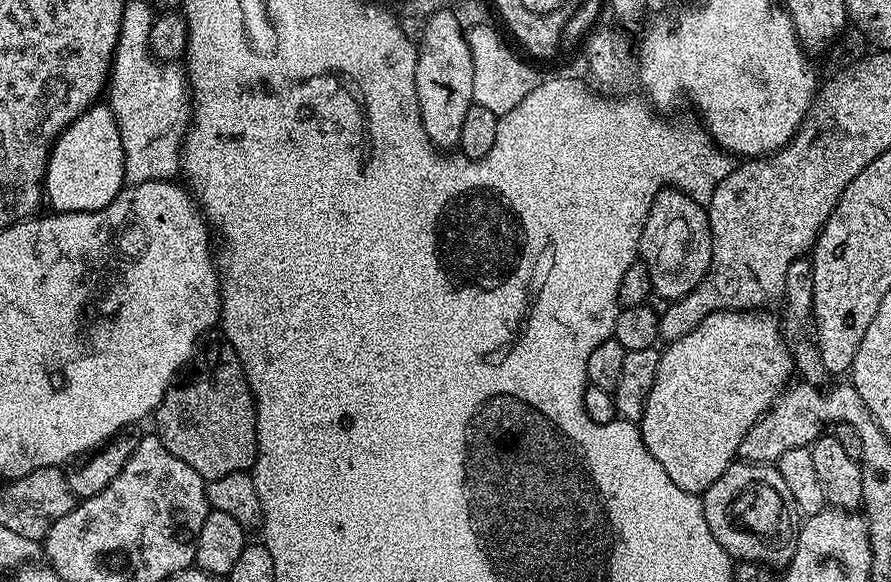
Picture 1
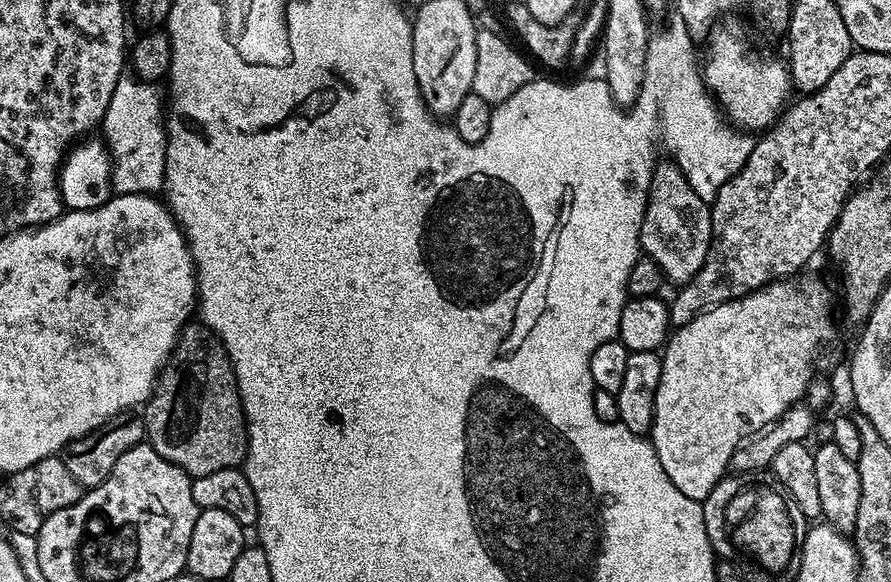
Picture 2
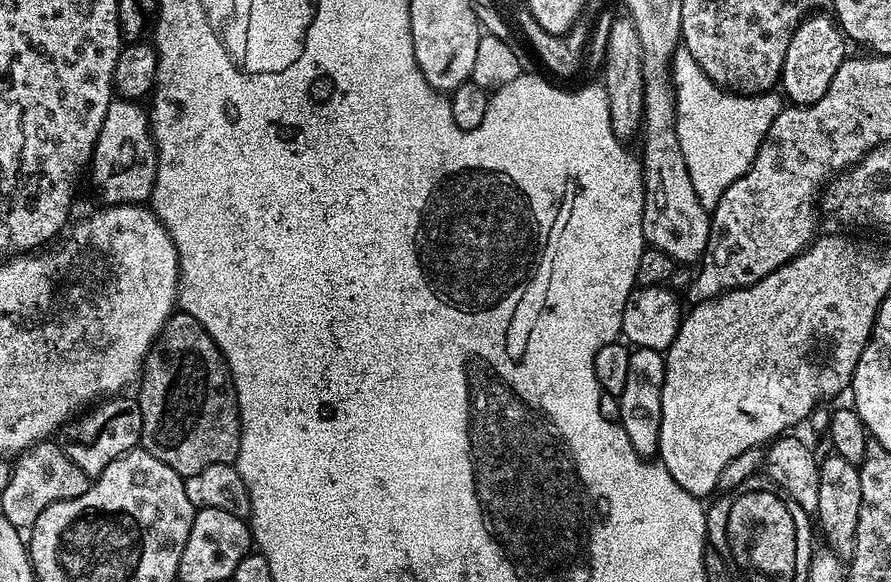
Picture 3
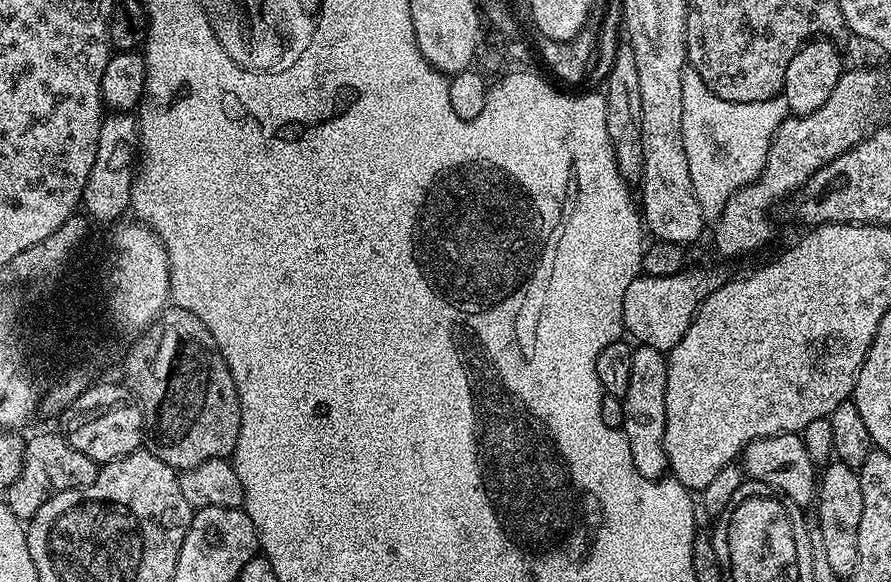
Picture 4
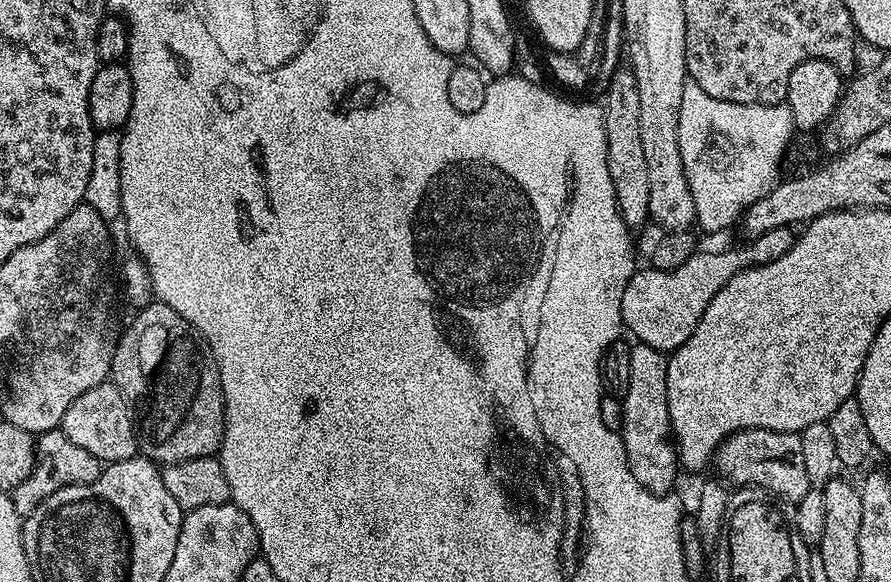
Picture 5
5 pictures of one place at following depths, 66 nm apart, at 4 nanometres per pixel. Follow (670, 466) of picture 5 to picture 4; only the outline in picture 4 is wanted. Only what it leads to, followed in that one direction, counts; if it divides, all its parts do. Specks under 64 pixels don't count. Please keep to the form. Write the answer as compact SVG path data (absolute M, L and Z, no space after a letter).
M645 344L633 347L630 386L624 395L624 426L622 435L628 440L628 453L634 457L638 474L651 480L661 479L669 471L664 449L666 434L666 370L668 357Z

